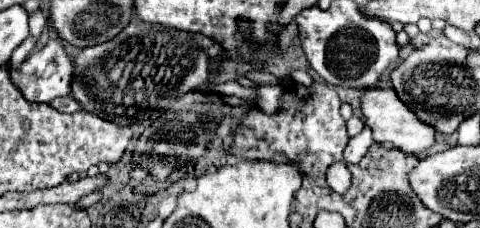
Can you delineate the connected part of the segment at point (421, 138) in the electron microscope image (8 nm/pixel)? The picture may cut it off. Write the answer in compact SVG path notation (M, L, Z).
M387 74L383 78L379 78L379 86L363 92L361 96L361 114L365 120L365 126L371 128L373 132L373 142L383 144L383 142L391 142L395 144L401 152L421 152L429 146L435 144L435 130L423 122L419 122L419 118L415 116L415 112L411 112L393 92L393 88L389 86L391 82L387 80Z

